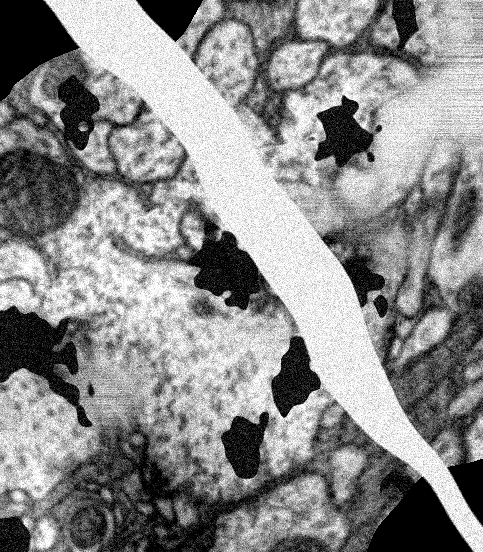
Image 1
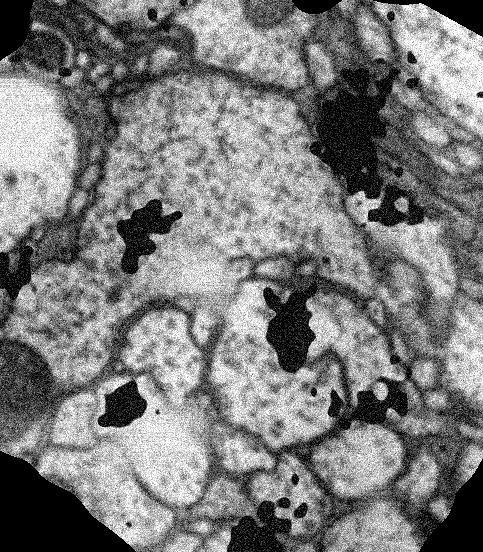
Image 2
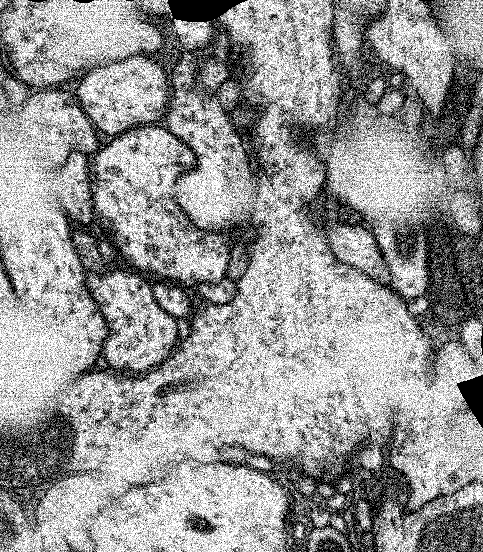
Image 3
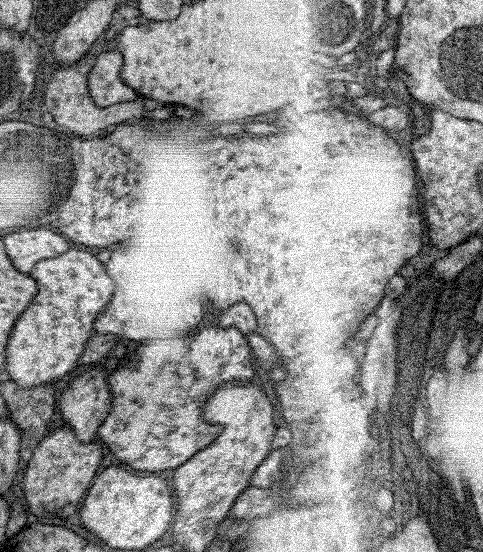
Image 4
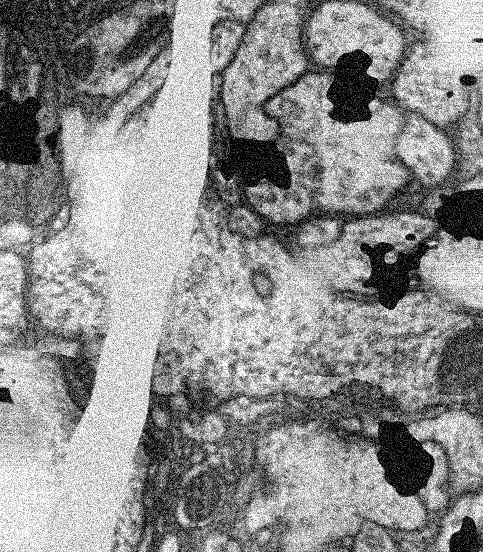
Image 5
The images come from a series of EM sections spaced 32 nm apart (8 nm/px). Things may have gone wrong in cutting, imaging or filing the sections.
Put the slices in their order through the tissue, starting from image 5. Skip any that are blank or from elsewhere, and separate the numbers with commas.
5, 1, 4, 2, 3

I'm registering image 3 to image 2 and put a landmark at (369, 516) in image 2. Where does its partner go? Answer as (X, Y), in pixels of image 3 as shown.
(76, 61)

